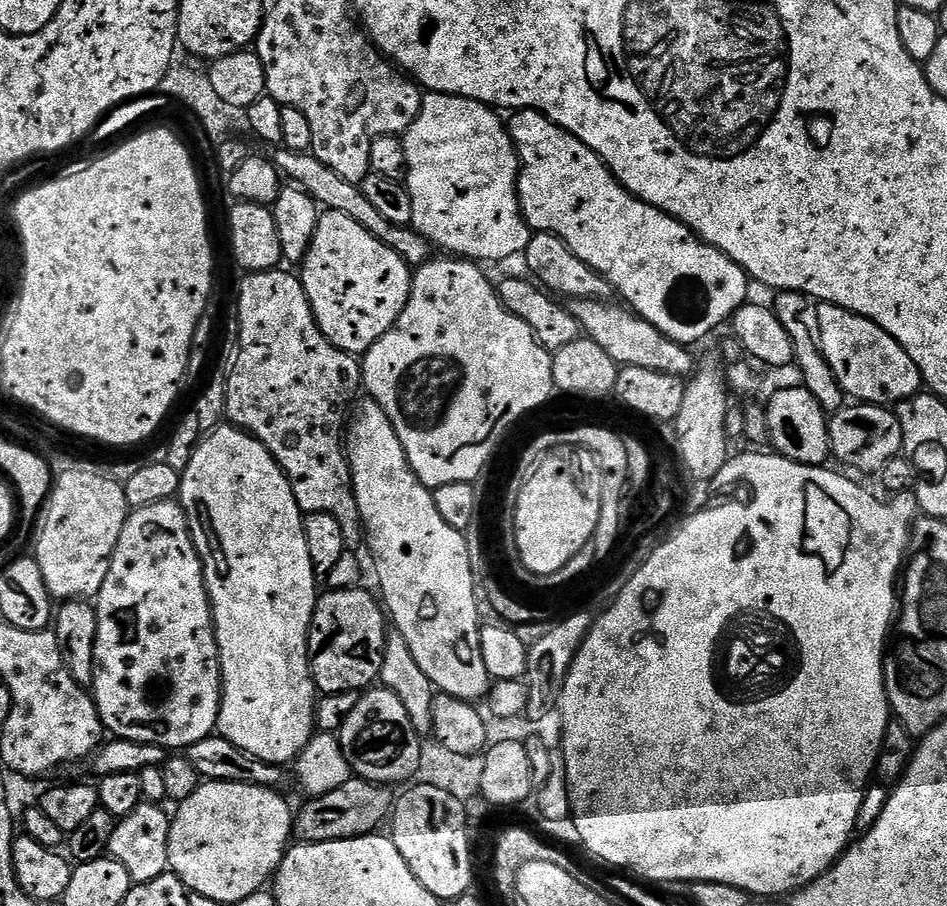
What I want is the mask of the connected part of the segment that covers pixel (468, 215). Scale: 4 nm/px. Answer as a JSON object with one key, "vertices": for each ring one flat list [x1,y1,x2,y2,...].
{"vertices":[[428,92,420,101,420,113,418,118,408,131,403,133,402,139,406,150,406,162,408,163,408,193,410,203,414,206,411,227,415,228,418,234,422,234,437,249,445,248,445,253,451,254,456,258,463,258,473,262,485,262,484,260,508,260,511,256,519,257,526,250,530,238,534,235,531,228,524,220,524,211,520,209,520,157,516,154,516,146,512,142,512,136,508,133,505,121,499,120,497,113,488,105,462,98,461,96,451,96,445,92]]}

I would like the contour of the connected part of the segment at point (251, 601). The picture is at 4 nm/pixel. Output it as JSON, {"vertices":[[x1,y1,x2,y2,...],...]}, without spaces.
{"vertices":[[235,426,217,428,197,446,190,458,190,466,186,466,186,470,180,477,178,500,185,506,196,504,196,508,187,509,188,531,192,534,196,552,204,564,204,581,208,587,208,598,212,601,212,623,216,629,216,645,220,651,222,699,220,716,216,719,219,735,234,742,234,746,238,746,238,750,246,750,262,762,277,766,291,765,314,734,318,703,316,684,312,680,312,666,308,663,308,629,312,626,312,615,316,609,318,581,314,574,314,566,310,562,310,549,306,546,305,513,301,512,290,482,284,471,278,466,276,459,270,454,270,450,266,450,266,446,262,446,262,442,255,436]]}

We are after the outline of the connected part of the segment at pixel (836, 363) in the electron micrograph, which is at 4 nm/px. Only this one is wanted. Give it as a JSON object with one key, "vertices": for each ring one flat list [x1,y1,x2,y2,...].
{"vertices":[[817,303,816,334,845,397,865,404,895,406,921,391,922,377,914,358,872,320,833,304]]}

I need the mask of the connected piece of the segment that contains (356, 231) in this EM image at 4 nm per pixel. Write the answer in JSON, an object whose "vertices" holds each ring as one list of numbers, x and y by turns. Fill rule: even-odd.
{"vertices":[[325,211,318,222,318,230,314,234,314,242,302,261,302,279,304,289,310,298,310,306,314,310,314,318,322,330,322,334,334,346,343,352,363,354,382,338,394,326,394,322,402,314,412,289,413,269,390,246,386,246,370,230,358,226,354,218,346,218,346,214]]}

